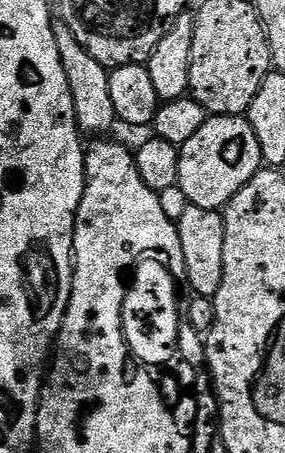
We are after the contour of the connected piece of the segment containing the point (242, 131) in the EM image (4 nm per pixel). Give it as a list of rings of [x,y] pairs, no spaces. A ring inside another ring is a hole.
[[[215,115],[207,118],[192,138],[184,145],[184,153],[179,157],[179,175],[177,187],[184,189],[184,197],[188,197],[191,207],[200,209],[212,209],[217,211],[225,208],[257,171],[263,170],[262,154],[260,153],[260,141],[256,141],[256,133],[252,129],[249,118],[241,115]]]

